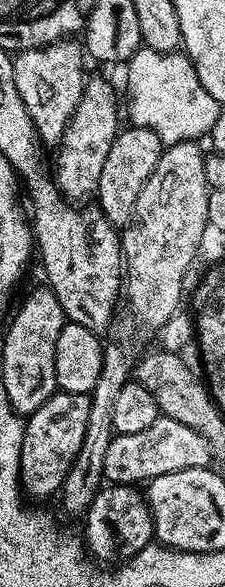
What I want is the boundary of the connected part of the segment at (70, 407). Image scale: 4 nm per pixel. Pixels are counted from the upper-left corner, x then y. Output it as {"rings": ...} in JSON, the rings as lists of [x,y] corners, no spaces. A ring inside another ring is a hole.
{"rings":[[[56,390],[32,416],[26,417],[21,442],[19,483],[28,497],[54,497],[60,491],[78,451],[81,450],[85,426],[89,426],[90,410],[90,395]]]}

